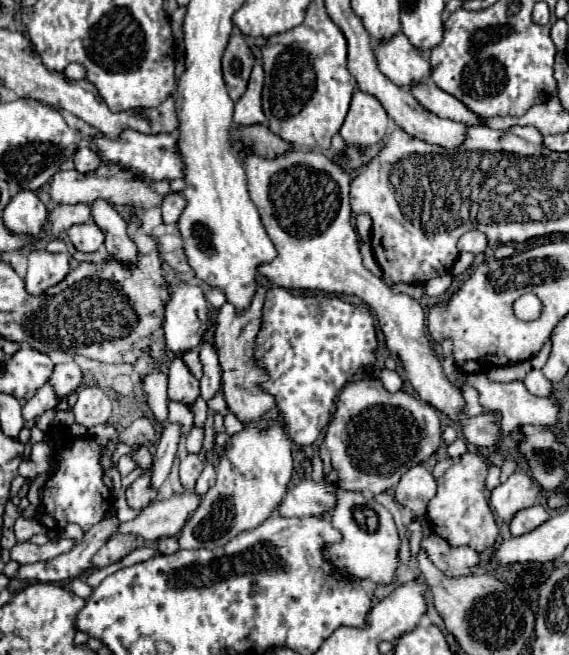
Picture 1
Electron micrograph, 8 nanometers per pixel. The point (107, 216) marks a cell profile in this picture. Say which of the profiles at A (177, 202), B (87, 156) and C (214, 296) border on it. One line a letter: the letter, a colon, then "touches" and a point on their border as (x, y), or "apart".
A: apart
B: apart
C: apart

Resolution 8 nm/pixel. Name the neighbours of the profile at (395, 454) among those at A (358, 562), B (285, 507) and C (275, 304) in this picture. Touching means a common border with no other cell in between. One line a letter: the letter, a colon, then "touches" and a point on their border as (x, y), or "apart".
A: touches (356, 491)
B: touches (331, 483)
C: touches (335, 408)

